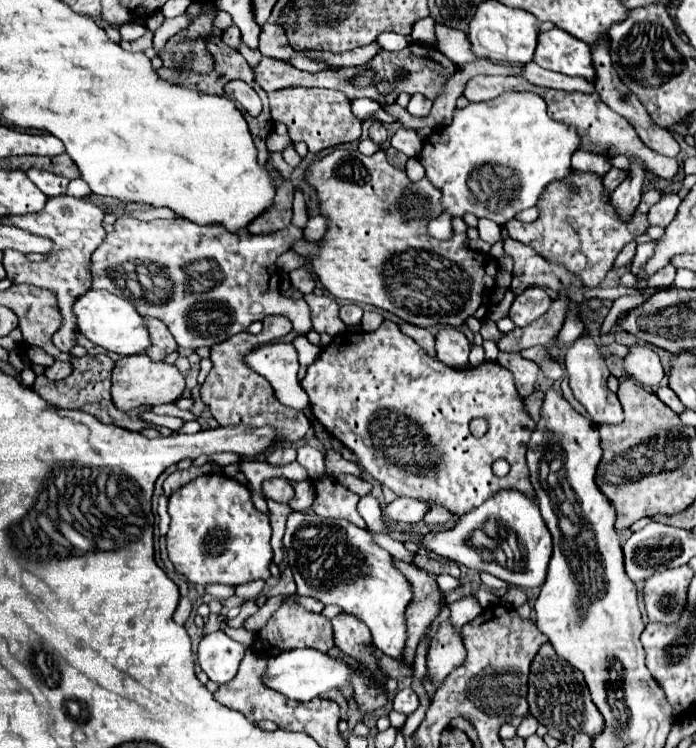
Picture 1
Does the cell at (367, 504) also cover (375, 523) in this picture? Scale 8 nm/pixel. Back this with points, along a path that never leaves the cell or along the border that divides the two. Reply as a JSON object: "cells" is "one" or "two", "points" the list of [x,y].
{"cells":"one","points":[[372,514]]}

